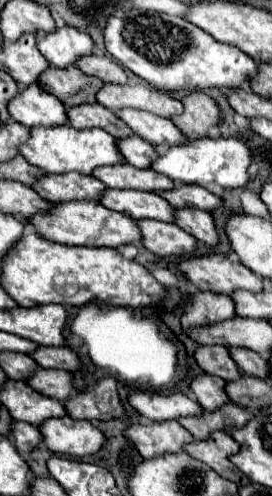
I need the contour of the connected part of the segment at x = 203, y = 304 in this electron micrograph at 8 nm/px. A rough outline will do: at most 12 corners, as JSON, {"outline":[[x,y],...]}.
{"outline":[[197,291],[183,307],[187,327],[231,319],[229,295]]}

